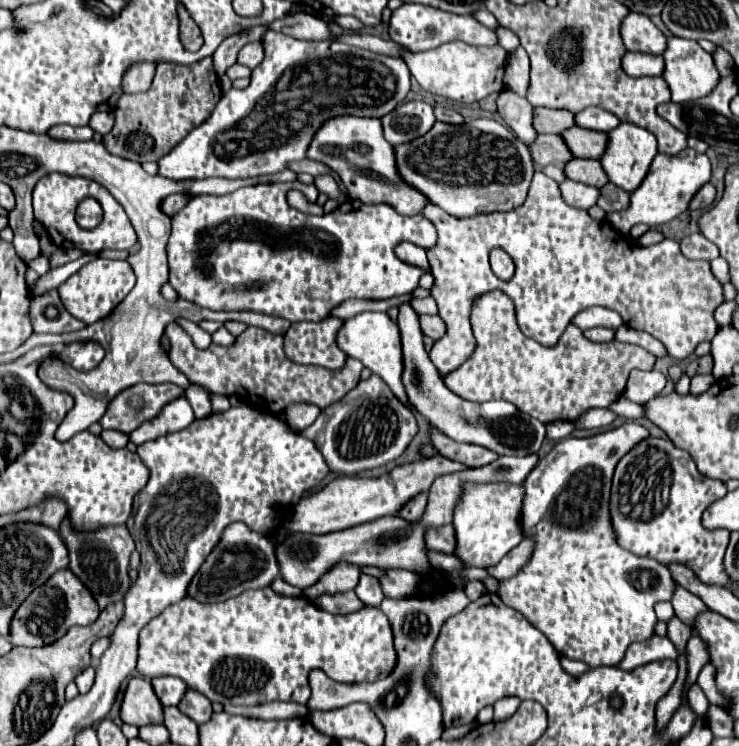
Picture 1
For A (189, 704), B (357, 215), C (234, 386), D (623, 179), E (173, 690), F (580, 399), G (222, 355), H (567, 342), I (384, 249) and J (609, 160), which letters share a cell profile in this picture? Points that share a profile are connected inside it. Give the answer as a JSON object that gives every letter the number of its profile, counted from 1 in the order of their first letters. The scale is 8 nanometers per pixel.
{"A":1,"B":2,"C":3,"D":4,"E":5,"F":6,"G":3,"H":6,"I":2,"J":4}

